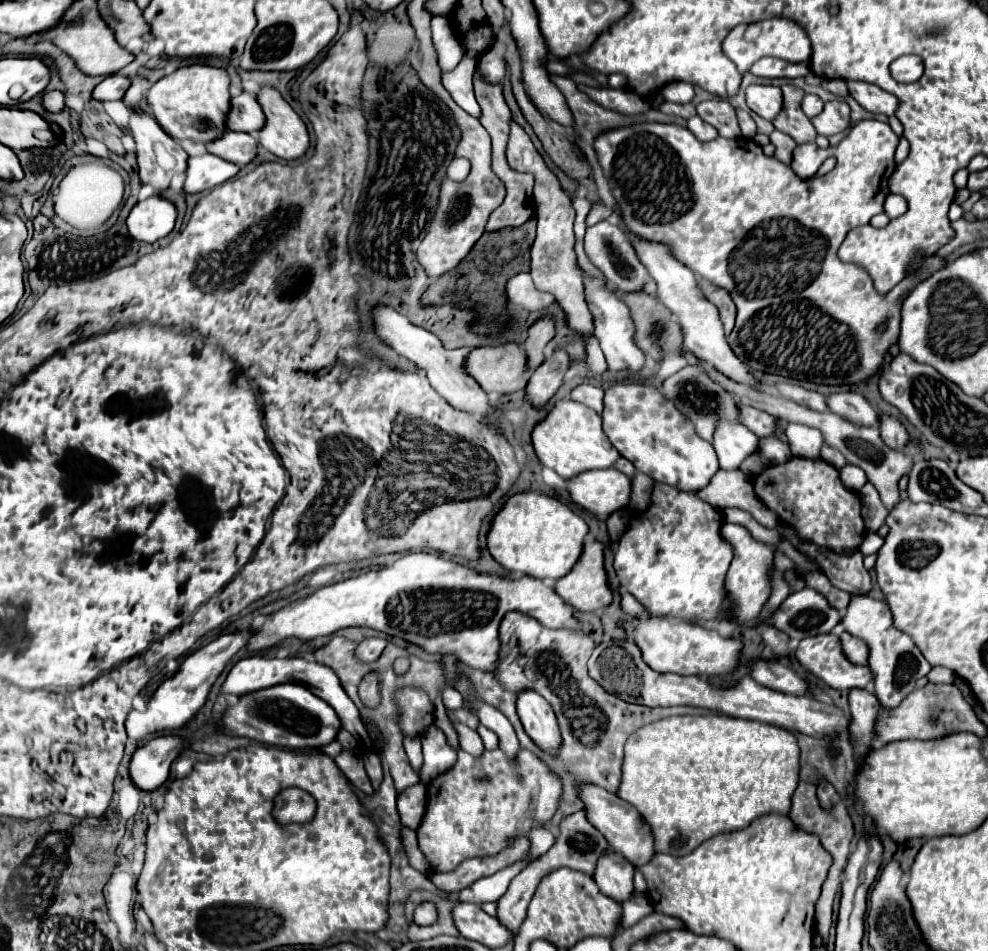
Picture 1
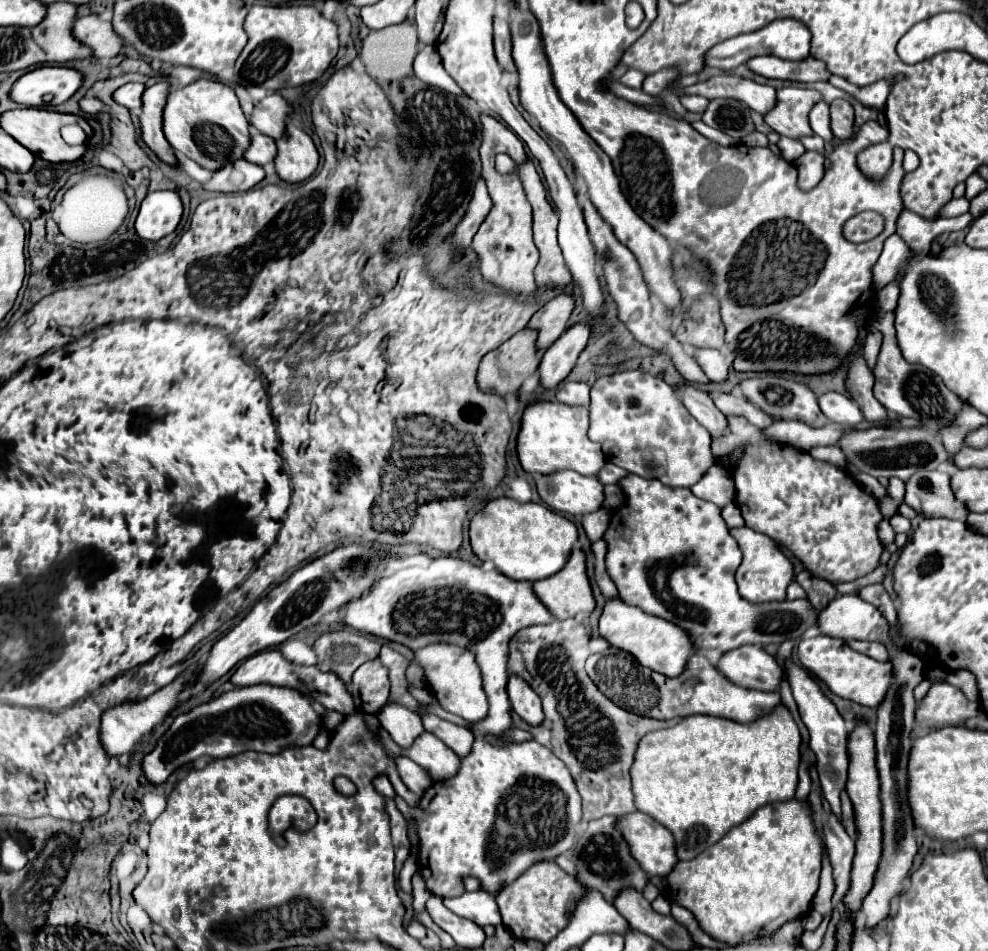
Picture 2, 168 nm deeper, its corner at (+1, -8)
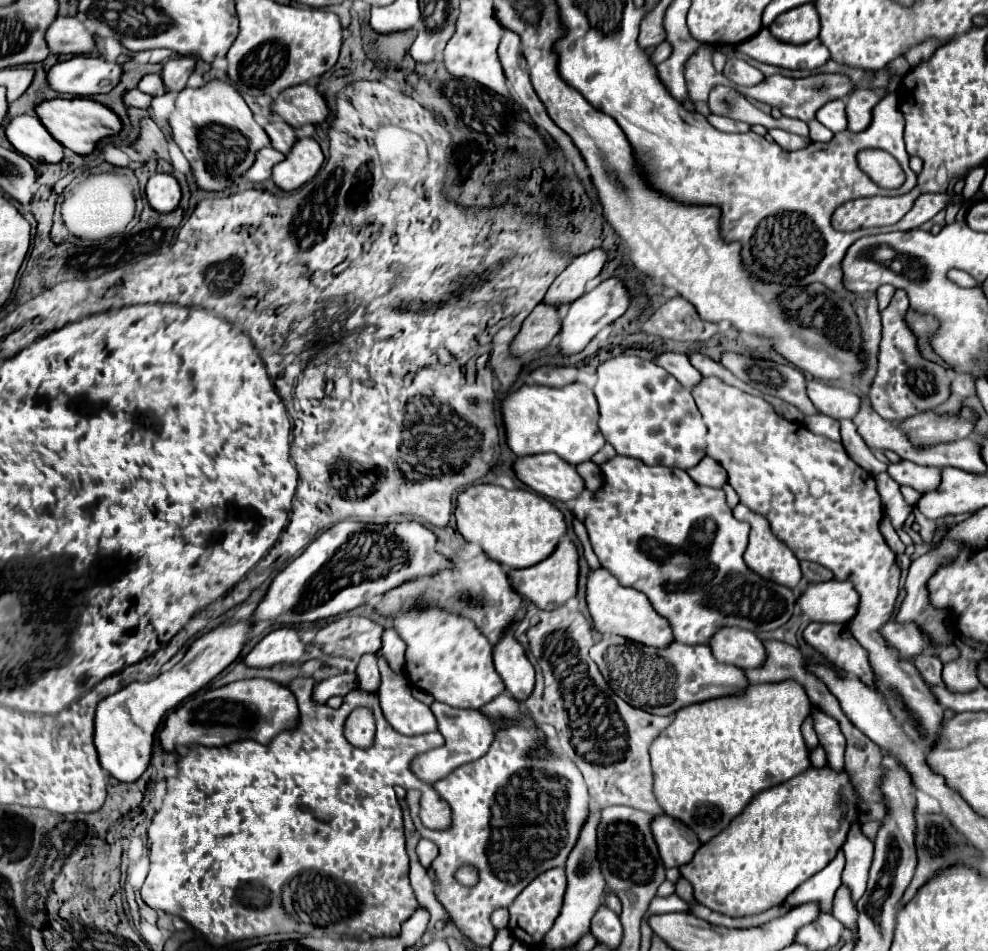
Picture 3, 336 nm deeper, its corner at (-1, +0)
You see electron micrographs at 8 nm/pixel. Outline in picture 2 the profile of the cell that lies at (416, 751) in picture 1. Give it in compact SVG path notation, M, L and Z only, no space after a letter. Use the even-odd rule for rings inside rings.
M386 704L378 712L378 720L400 748L410 748L412 742L424 732L422 718L400 704Z

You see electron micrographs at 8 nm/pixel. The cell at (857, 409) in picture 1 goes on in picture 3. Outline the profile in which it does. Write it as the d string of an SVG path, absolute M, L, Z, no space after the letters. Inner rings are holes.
M810 380L806 384L808 396L812 404L818 408L818 412L832 416L832 418L852 418L860 408L860 396L854 392L848 392L844 388L836 388L818 380Z

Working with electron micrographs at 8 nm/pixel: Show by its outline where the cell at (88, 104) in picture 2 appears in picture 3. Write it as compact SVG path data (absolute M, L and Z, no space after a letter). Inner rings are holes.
M130 90L130 92L126 92L124 102L126 102L128 106L136 106L136 108L150 108L152 96L150 96L150 94L144 94L144 92L140 92L140 90Z

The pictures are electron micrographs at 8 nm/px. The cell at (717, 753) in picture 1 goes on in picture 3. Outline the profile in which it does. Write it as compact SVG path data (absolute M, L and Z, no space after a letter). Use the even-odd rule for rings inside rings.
M796 680L748 684L742 694L714 698L678 710L674 722L662 730L650 746L654 794L664 812L690 826L698 834L700 842L708 842L712 836L720 834L732 818L746 808L754 794L778 786L810 768L810 752L800 732L810 710L812 704L808 694Z

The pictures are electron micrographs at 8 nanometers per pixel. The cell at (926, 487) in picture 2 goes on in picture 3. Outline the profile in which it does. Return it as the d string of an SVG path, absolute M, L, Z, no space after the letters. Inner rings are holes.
M900 460L896 464L888 464L888 474L898 482L912 486L914 490L932 492L940 484L940 470L930 466L918 466L910 460Z

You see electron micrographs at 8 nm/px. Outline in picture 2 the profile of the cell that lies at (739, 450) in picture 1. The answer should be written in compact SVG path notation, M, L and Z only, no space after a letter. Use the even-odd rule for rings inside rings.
M680 388L680 392L684 394L684 406L688 408L688 412L710 432L712 438L728 434L728 420L704 392L696 388Z

